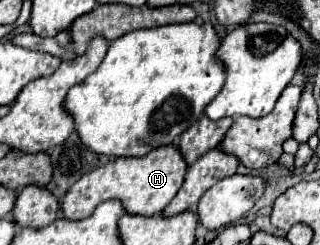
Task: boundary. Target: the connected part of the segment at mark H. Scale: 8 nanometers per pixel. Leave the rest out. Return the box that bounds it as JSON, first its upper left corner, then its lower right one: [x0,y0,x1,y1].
[63,144,187,220]

